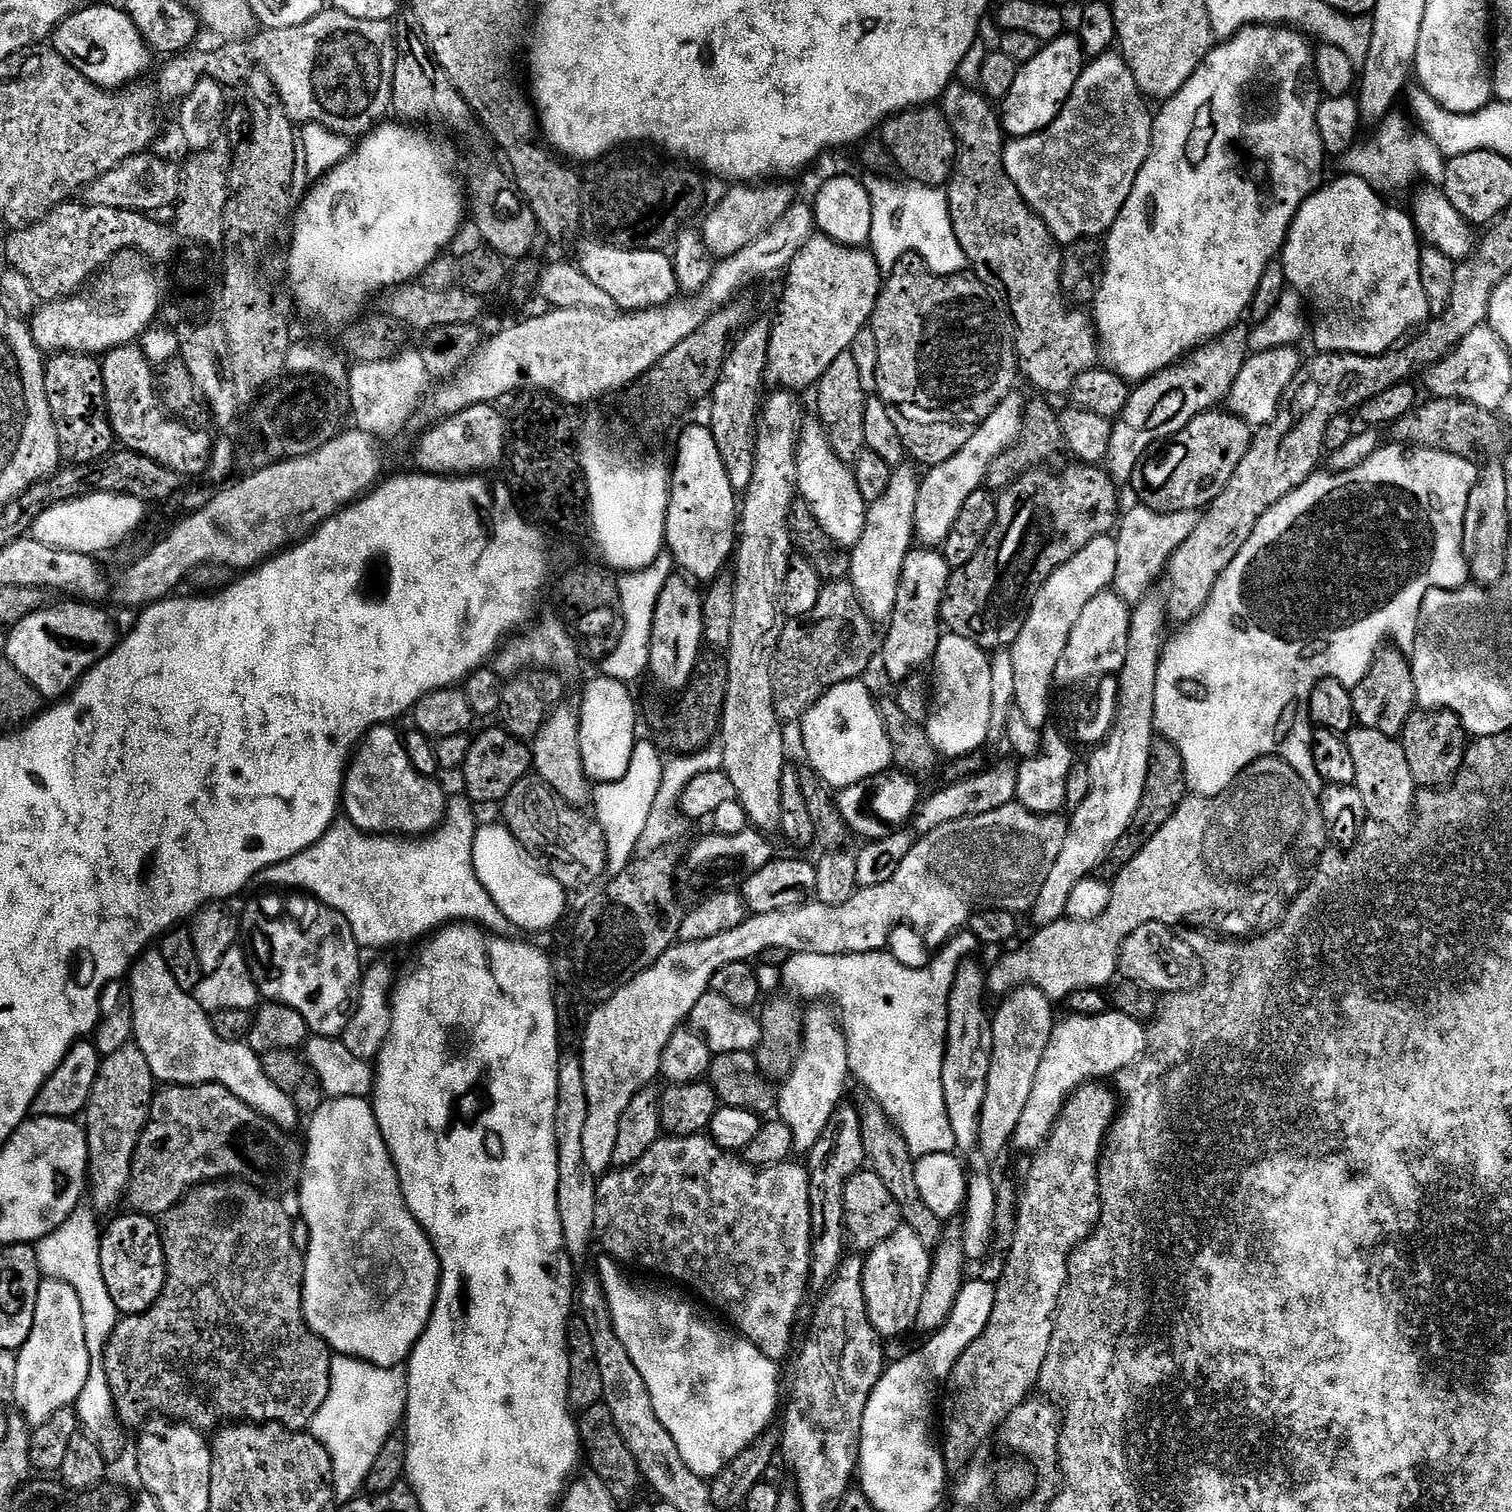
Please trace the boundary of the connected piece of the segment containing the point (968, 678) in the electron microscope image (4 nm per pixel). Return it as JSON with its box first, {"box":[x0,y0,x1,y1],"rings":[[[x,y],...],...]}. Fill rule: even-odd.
{"box":[926,632,994,757],"rings":[[[948,632],[941,635],[934,657],[936,680],[940,689],[935,689],[934,703],[926,721],[928,737],[934,742],[941,757],[968,756],[976,752],[988,740],[988,731],[994,727],[992,719],[991,662],[989,653],[979,648],[970,638]]]}

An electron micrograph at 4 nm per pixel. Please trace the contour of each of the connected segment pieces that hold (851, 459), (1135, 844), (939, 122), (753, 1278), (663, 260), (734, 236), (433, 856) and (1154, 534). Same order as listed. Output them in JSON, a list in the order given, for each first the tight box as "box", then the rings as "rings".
[{"box":[815,351,869,466],"rings":[[[846,351],[834,358],[815,389],[816,404],[820,407],[818,416],[828,433],[828,441],[838,458],[842,458],[842,462],[849,466],[857,464],[869,447],[868,396],[864,393],[864,376],[860,373],[860,364],[852,355],[851,351]]]},{"box":[1111,739,1188,866],"rings":[[[1153,739],[1152,757],[1150,758],[1146,790],[1142,794],[1142,802],[1134,814],[1131,829],[1126,834],[1122,834],[1122,838],[1118,838],[1116,847],[1112,849],[1111,859],[1113,861],[1116,859],[1117,865],[1120,866],[1127,864],[1129,860],[1133,860],[1142,850],[1142,846],[1146,846],[1146,842],[1150,842],[1150,838],[1154,834],[1158,834],[1158,830],[1166,822],[1170,822],[1174,810],[1178,810],[1178,806],[1188,795],[1188,783],[1184,777],[1182,754],[1169,740]]]},{"box":[882,106,958,185],"rings":[[[936,106],[909,108],[888,117],[882,125],[883,147],[905,177],[926,185],[947,185],[958,155],[956,136],[943,111]]]},{"box":[596,1135,812,1362],"rings":[[[669,1135],[656,1141],[654,1146],[641,1160],[628,1168],[612,1170],[596,1185],[596,1230],[603,1251],[621,1265],[633,1264],[636,1268],[645,1268],[648,1272],[657,1272],[660,1276],[669,1276],[688,1288],[693,1288],[708,1304],[713,1304],[720,1312],[732,1319],[731,1327],[745,1338],[766,1358],[783,1362],[792,1348],[792,1331],[796,1328],[796,1311],[804,1304],[804,1295],[809,1295],[808,1271],[812,1261],[812,1219],[810,1218],[810,1190],[808,1173],[793,1162],[776,1164],[773,1168],[755,1168],[747,1160],[719,1148],[707,1135],[695,1136]]]},{"box":[574,238,678,310],"rings":[[[588,238],[585,244],[577,246],[574,260],[582,274],[590,278],[598,288],[606,290],[620,310],[659,310],[677,299],[678,287],[673,257],[667,251],[652,251],[648,248],[615,248],[600,243],[599,239]]]},{"box":[702,183,796,258],"rings":[[[761,183],[759,186],[732,186],[720,200],[720,205],[704,220],[702,235],[713,257],[727,258],[750,246],[780,219],[786,217],[796,204],[796,192],[788,184]]]},{"box":[259,795,513,949],"rings":[[[463,795],[452,796],[448,802],[448,815],[431,838],[405,842],[400,838],[373,836],[355,828],[347,818],[337,819],[314,846],[294,858],[284,860],[260,873],[259,883],[281,884],[284,888],[301,888],[304,894],[315,898],[327,908],[333,908],[350,922],[352,933],[361,949],[392,948],[395,944],[412,944],[415,940],[431,937],[437,930],[457,922],[471,922],[500,938],[513,935],[512,924],[494,906],[494,898],[486,894],[486,886],[478,882],[474,870],[474,838],[478,821],[473,805]]]},{"box":[1114,504,1187,600],"rings":[[[1145,504],[1137,505],[1126,512],[1123,511],[1122,521],[1116,532],[1118,570],[1116,571],[1114,590],[1116,594],[1136,592],[1136,600],[1142,600],[1152,576],[1156,576],[1158,570],[1167,568],[1169,558],[1185,541],[1187,533],[1185,531],[1177,532],[1173,522],[1175,519],[1171,515],[1156,512]]]}]

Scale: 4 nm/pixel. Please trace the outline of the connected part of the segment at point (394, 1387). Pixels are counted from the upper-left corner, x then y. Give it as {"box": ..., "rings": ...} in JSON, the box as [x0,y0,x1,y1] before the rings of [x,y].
{"box":[310,1355,408,1502],"rings":[[[333,1355],[330,1366],[330,1394],[322,1402],[322,1410],[314,1414],[310,1425],[310,1435],[323,1446],[332,1459],[332,1485],[336,1499],[340,1502],[355,1500],[361,1495],[364,1483],[376,1464],[376,1459],[384,1452],[392,1431],[401,1427],[404,1413],[408,1411],[408,1374],[403,1367],[379,1368],[353,1356]]]}

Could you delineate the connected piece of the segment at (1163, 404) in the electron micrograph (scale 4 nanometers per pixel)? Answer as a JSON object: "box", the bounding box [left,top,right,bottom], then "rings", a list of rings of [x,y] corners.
{"box":[1106,326,1248,483],"rings":[[[1237,326],[1225,338],[1209,345],[1202,356],[1195,355],[1190,364],[1179,363],[1131,389],[1126,410],[1122,410],[1112,425],[1106,461],[1106,469],[1118,483],[1126,483],[1135,472],[1137,475],[1138,465],[1151,444],[1171,441],[1196,416],[1211,412],[1227,401],[1246,359],[1248,334],[1247,327]]]}

